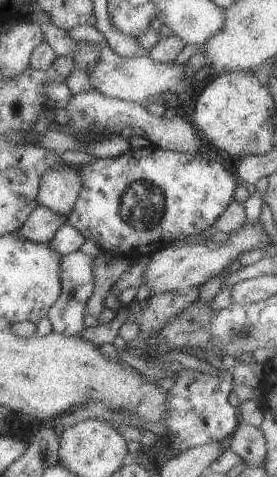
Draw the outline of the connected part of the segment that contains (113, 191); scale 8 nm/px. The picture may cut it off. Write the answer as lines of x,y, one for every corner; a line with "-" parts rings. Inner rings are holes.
146,147
139,152
130,152
117,157
97,157
96,160
80,167
80,180
82,180
82,188
78,200
74,203
73,209
67,216
68,223
76,230
82,232
82,236
86,240
92,240
94,244
100,246
101,252
122,256
122,258
130,258
136,260
141,256
151,256
157,250
165,247
173,240
181,240
186,236
204,235
204,232
216,222
226,212
230,202
234,202
234,194
236,194
236,186
238,186
239,179
231,172
224,169
217,154
212,152
198,153
198,154
182,154
179,151
169,151
160,147

